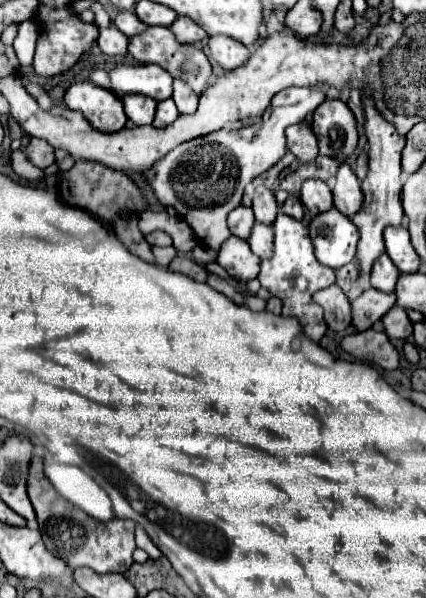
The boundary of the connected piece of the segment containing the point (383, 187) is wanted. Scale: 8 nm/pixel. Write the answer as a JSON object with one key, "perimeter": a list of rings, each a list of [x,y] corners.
{"perimeter":[[[368,92],[362,94],[362,106],[364,106],[364,130],[366,130],[366,138],[370,144],[368,150],[368,174],[366,178],[360,182],[360,188],[364,192],[364,206],[360,208],[360,212],[356,212],[356,216],[352,218],[354,224],[360,230],[360,242],[358,242],[358,266],[364,272],[370,272],[374,260],[384,252],[384,238],[382,238],[382,230],[386,226],[398,226],[402,222],[402,202],[400,202],[400,194],[402,194],[402,168],[400,168],[400,152],[404,148],[404,136],[398,134],[398,130],[394,128],[394,124],[390,124],[386,118],[382,118],[380,110],[376,108],[372,96]]]}

